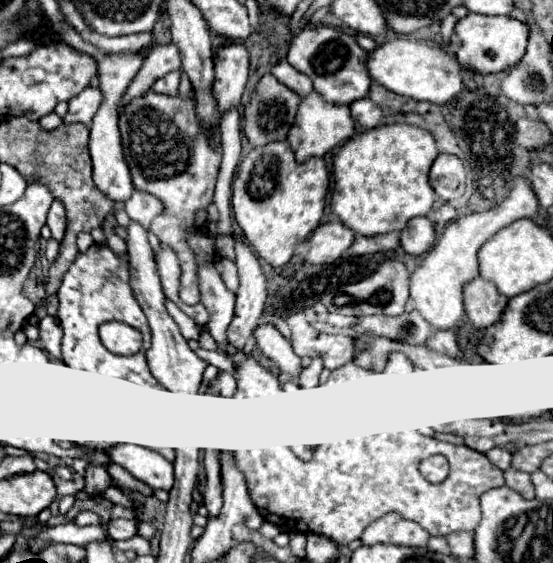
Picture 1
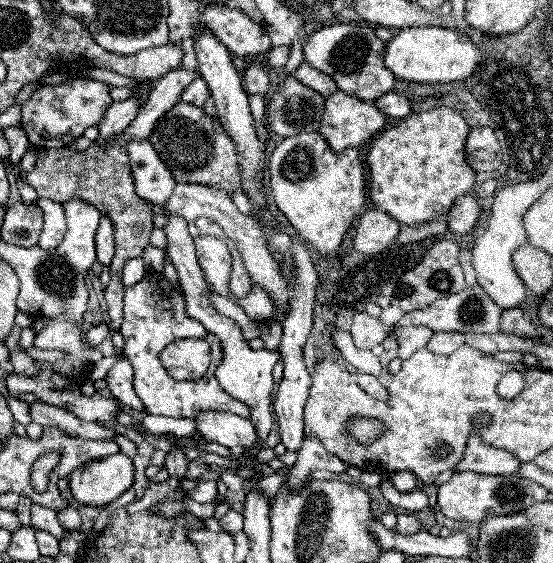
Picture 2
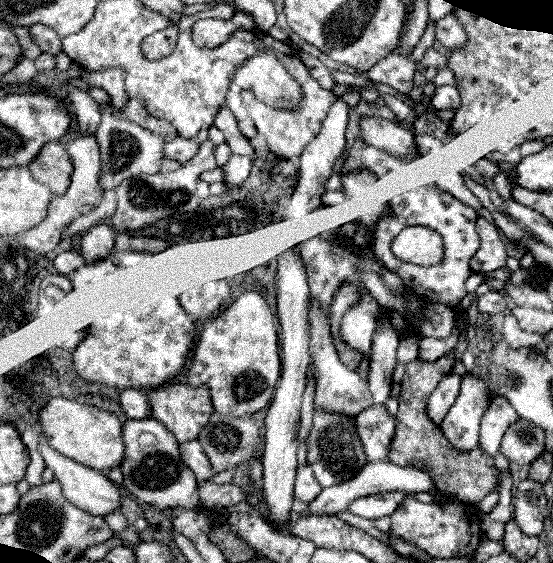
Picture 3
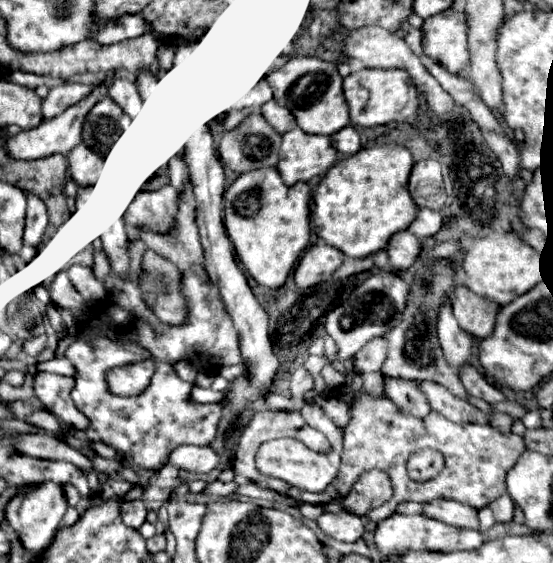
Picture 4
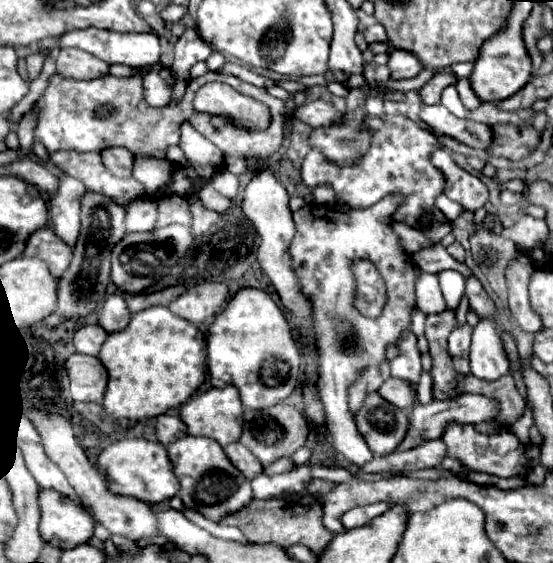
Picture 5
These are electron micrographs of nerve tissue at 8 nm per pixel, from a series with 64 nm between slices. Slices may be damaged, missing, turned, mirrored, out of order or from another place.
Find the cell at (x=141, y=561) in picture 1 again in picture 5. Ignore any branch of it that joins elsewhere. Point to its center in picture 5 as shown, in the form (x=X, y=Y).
(x=376, y=32)

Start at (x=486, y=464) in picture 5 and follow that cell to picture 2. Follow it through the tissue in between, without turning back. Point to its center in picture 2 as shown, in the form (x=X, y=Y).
(x=55, y=116)

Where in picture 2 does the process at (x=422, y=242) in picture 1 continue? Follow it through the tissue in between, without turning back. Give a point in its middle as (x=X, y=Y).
(x=464, y=215)

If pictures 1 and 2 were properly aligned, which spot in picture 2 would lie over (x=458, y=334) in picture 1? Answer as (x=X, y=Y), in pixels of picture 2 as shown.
(x=521, y=304)

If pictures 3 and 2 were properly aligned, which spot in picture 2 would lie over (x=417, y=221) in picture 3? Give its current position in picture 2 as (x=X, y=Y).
(x=197, y=381)

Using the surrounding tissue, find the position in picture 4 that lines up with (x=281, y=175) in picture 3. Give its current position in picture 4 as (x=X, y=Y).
(x=267, y=386)

